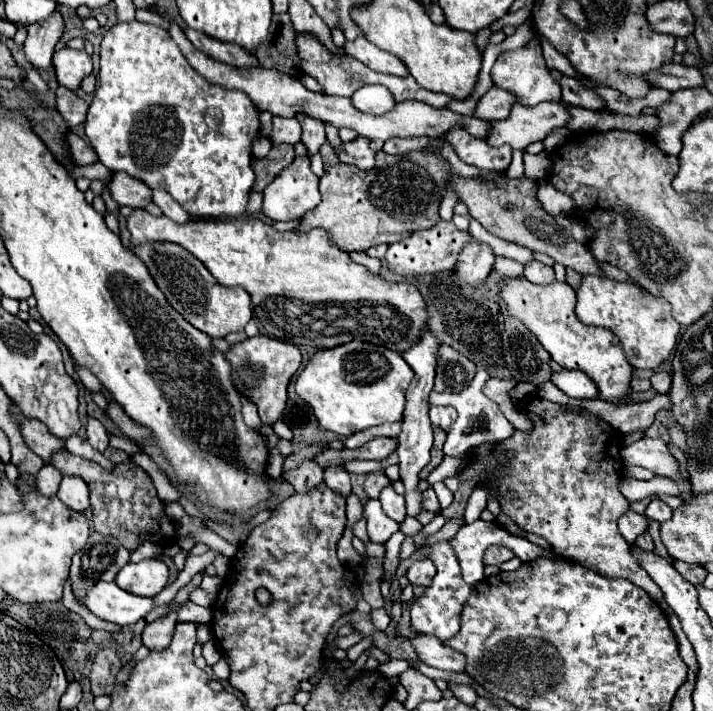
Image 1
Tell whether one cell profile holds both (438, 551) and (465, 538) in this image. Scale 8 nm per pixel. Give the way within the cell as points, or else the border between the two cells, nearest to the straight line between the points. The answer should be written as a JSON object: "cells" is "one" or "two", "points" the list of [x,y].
{"cells":"two","points":[[451,540],[452,547],[454,548],[457,558],[459,559],[459,564],[461,567],[463,578],[469,584],[472,584],[474,587]]}

